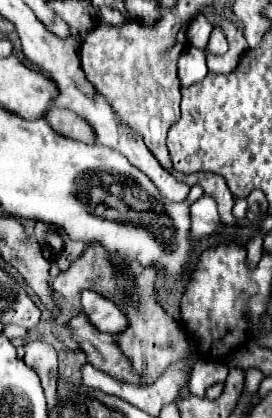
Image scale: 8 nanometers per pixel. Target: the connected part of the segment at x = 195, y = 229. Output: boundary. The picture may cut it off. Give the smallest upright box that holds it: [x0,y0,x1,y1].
[189,195,221,241]

